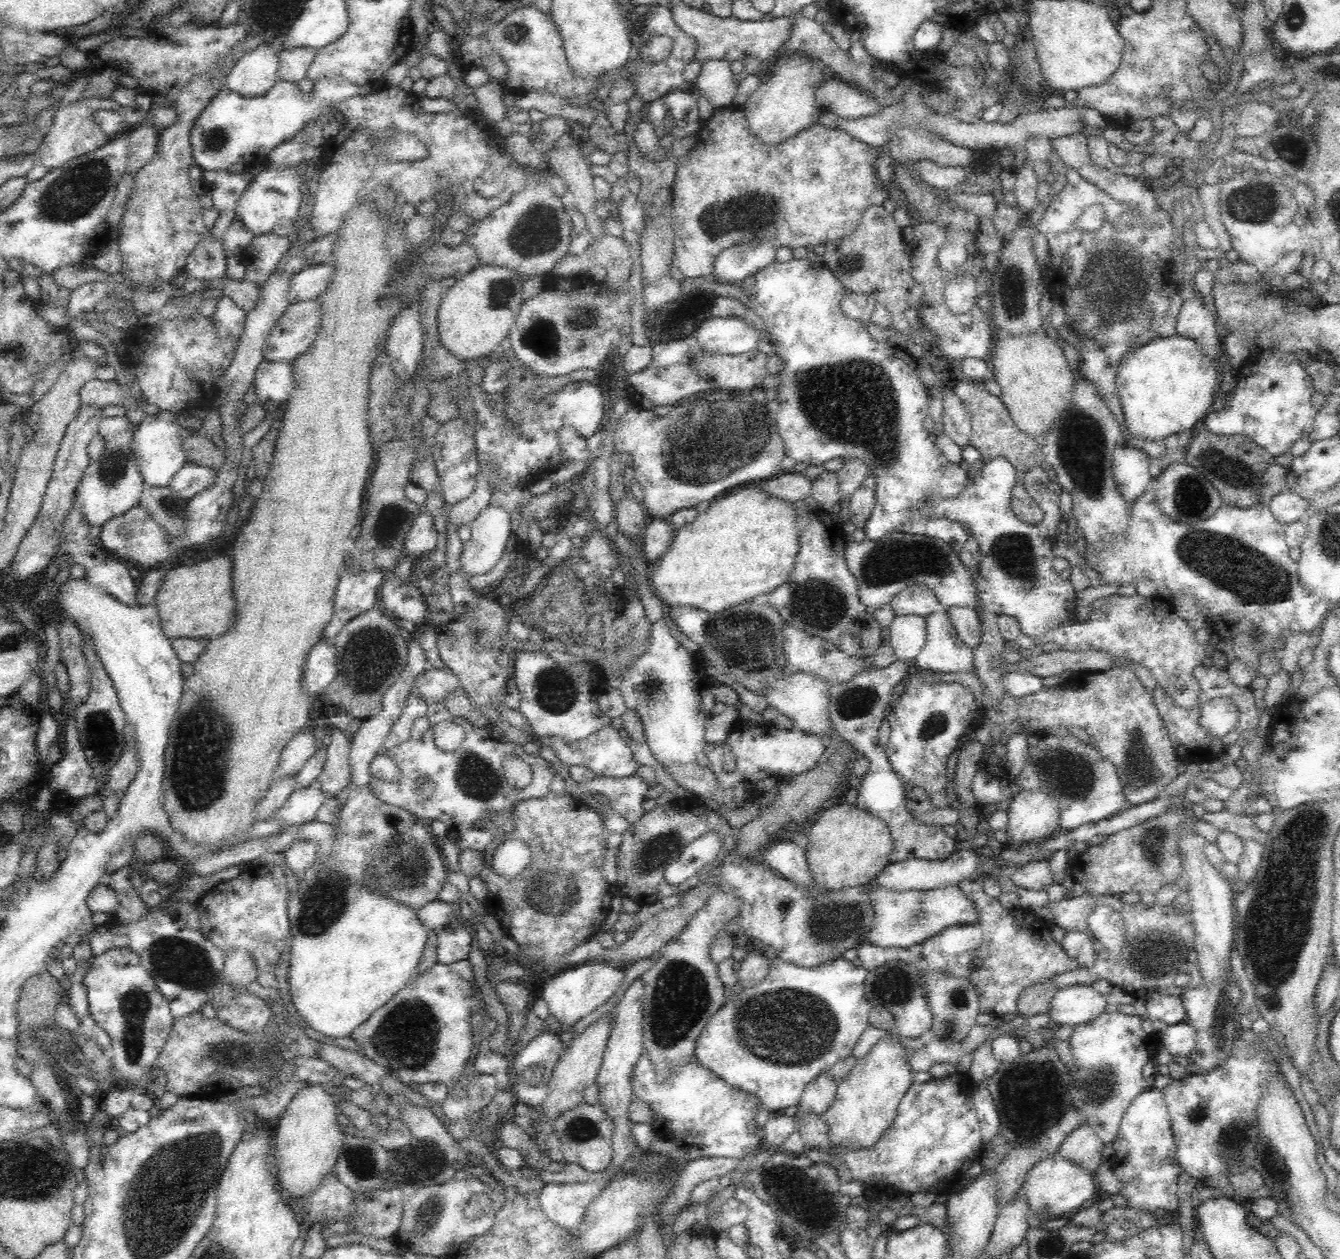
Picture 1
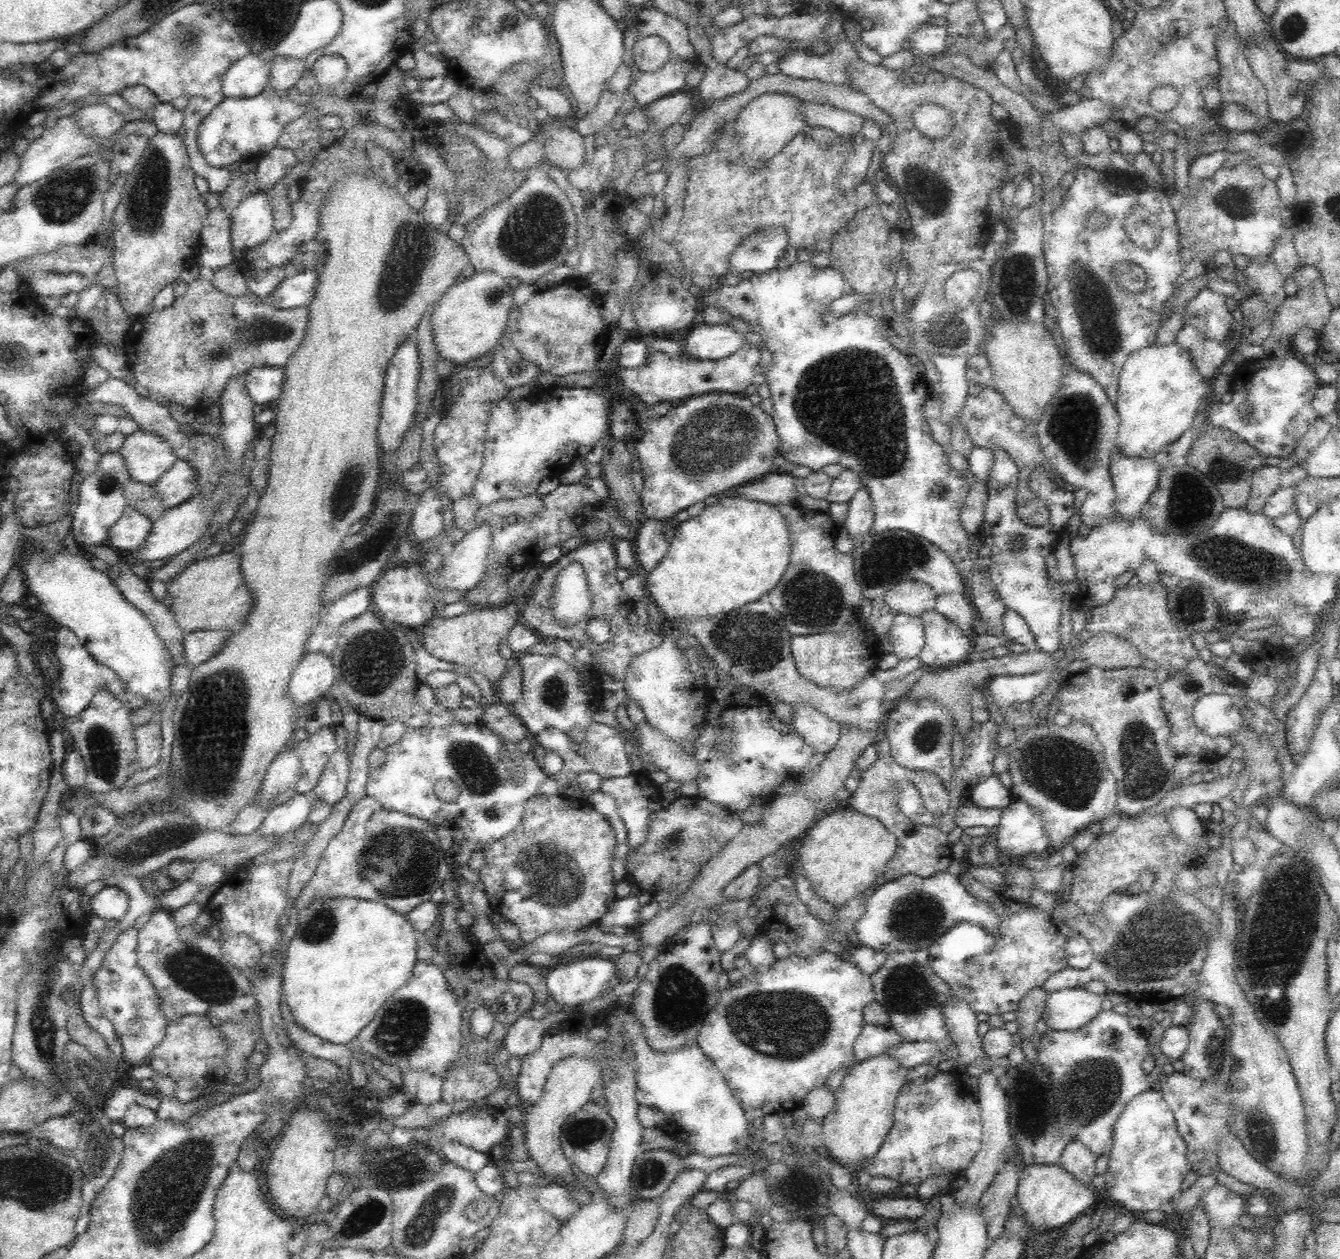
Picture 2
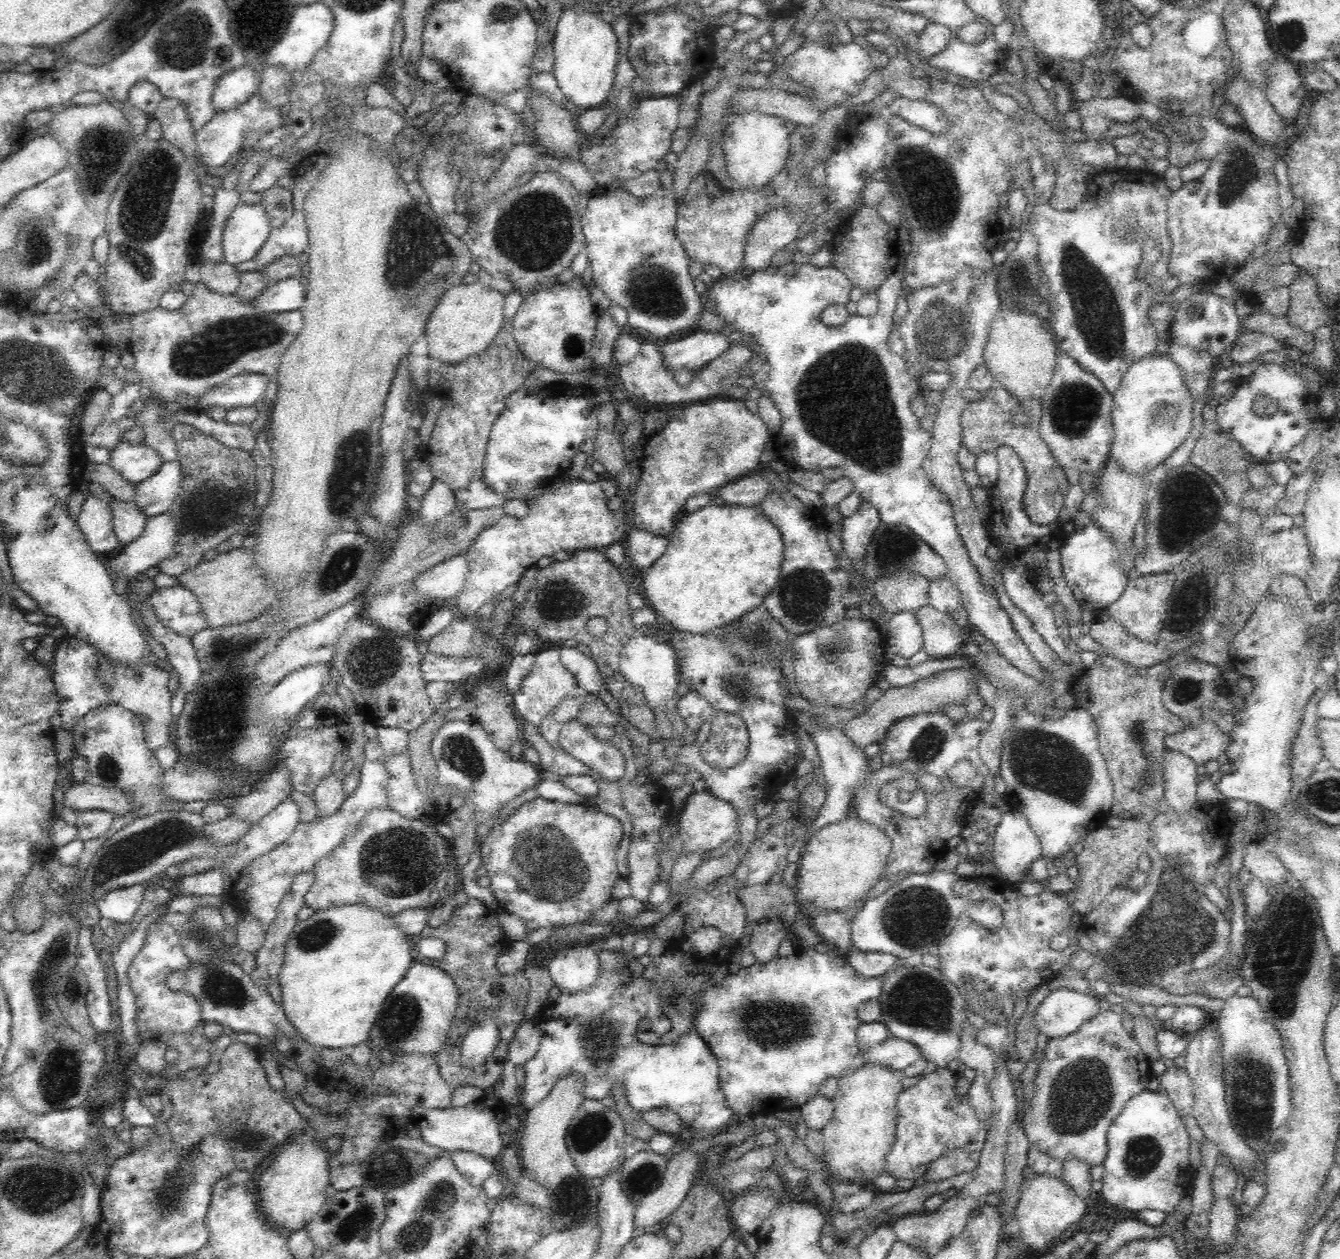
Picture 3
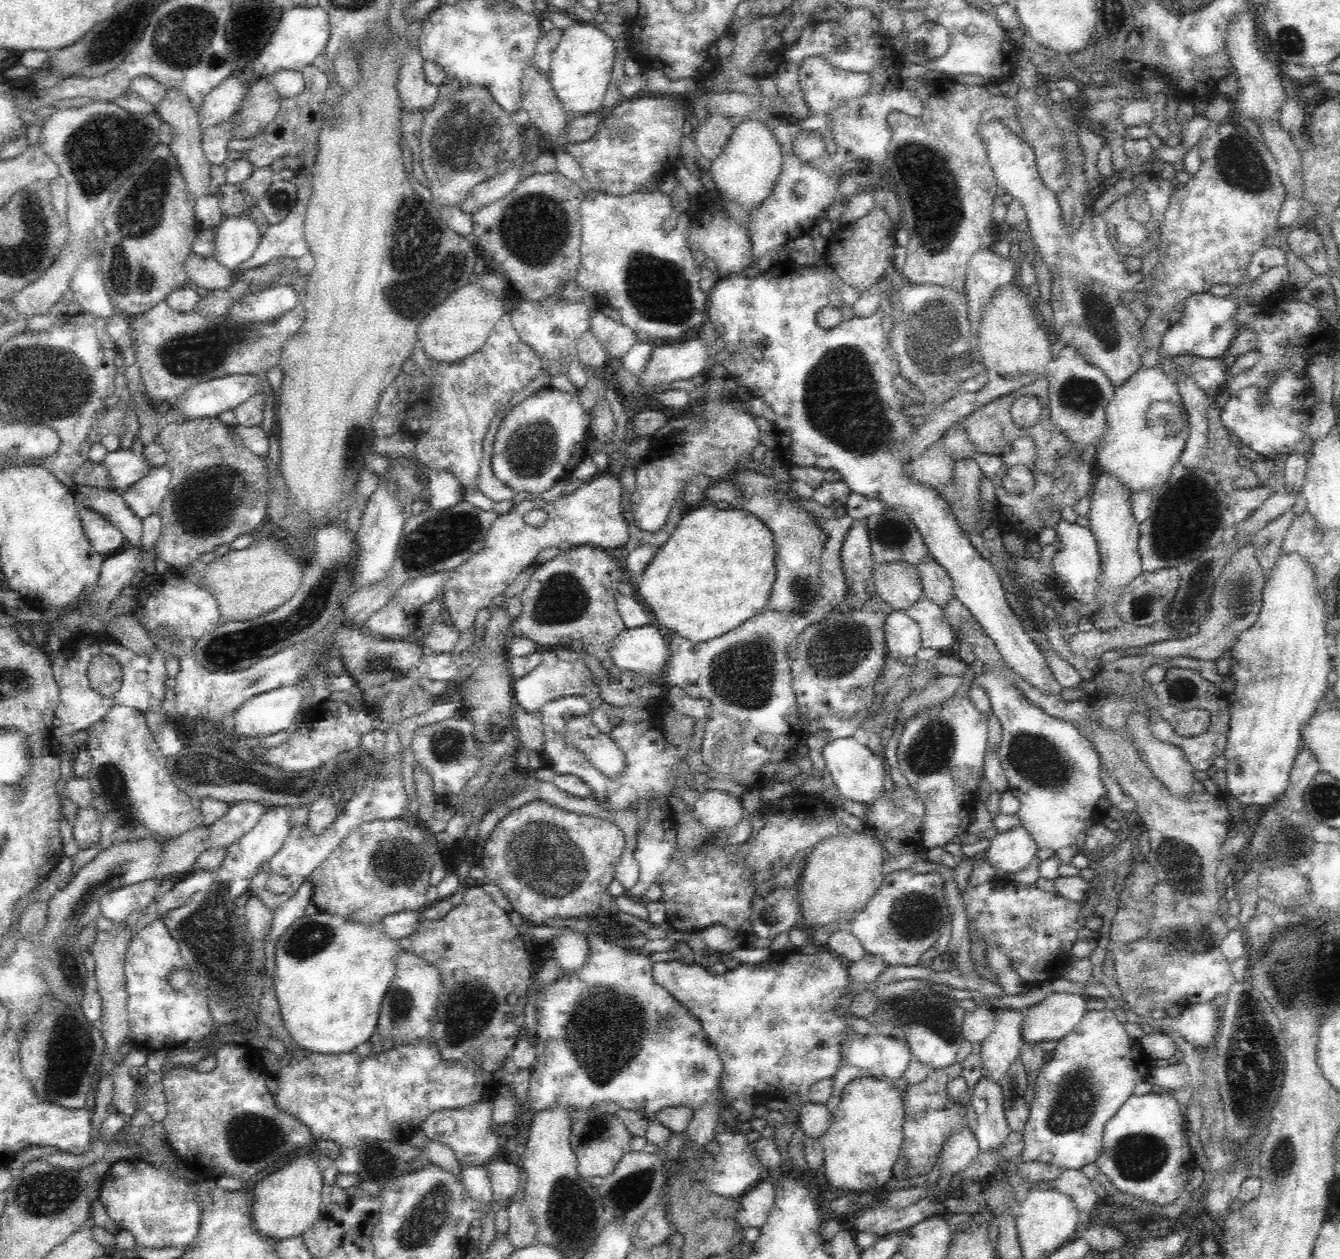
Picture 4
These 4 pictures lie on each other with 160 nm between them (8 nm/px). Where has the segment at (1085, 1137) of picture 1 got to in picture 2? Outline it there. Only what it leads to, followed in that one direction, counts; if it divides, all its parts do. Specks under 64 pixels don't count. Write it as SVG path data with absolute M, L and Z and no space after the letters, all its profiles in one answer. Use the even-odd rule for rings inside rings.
M1070 1141L1064 1148L1057 1165L1076 1177L1080 1183L1091 1186L1092 1180L1097 1175L1095 1162L1097 1156L1078 1141Z

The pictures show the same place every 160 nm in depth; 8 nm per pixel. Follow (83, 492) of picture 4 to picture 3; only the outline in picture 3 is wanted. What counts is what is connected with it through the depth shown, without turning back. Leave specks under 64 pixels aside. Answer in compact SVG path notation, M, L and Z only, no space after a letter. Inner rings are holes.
M98 483L89 484L90 495L98 497L110 503L113 516L113 529L119 542L127 545L134 542L147 523L147 516L140 511L140 507L135 502L116 500L102 485Z

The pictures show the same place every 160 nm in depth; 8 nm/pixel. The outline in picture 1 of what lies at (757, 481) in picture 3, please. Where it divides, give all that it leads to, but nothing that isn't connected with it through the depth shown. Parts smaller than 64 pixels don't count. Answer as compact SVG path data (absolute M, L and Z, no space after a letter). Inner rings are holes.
M781 471L772 478L766 479L760 489L769 495L776 496L788 503L810 497L811 480L801 473Z

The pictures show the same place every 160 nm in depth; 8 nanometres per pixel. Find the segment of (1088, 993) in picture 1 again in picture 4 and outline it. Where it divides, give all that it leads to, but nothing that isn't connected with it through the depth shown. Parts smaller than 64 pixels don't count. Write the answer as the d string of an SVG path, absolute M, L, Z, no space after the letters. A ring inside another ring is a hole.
M1055 992L1036 1005L1022 1009L1020 1024L1023 1041L1042 1043L1060 1041L1082 1020L1087 1011L1087 997L1068 992Z

